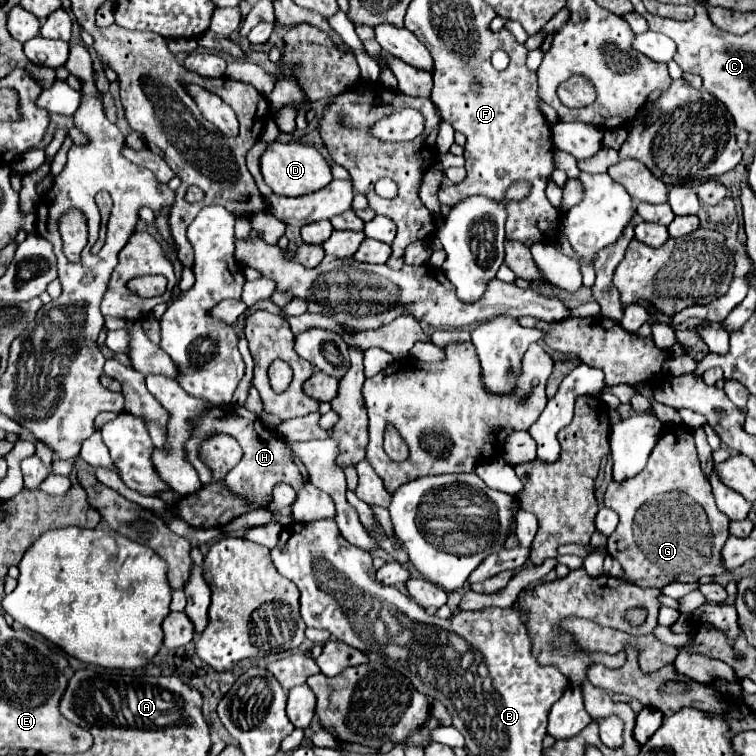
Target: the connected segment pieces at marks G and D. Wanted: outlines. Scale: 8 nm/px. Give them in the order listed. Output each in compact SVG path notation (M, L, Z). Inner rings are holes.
M677 427L675 435L661 435L641 473L627 479L625 483L611 481L605 493L605 505L613 507L621 519L615 533L609 537L607 551L621 563L623 571L631 581L635 581L635 585L659 589L673 581L695 583L703 575L725 573L725 567L721 567L719 561L719 553L725 545L725 539L729 537L729 519L715 507L709 481L699 465L691 429Z
M279 141L269 143L265 153L261 155L261 173L265 183L273 189L273 193L285 197L299 197L319 191L333 179L329 163L315 147L303 143L279 143Z

